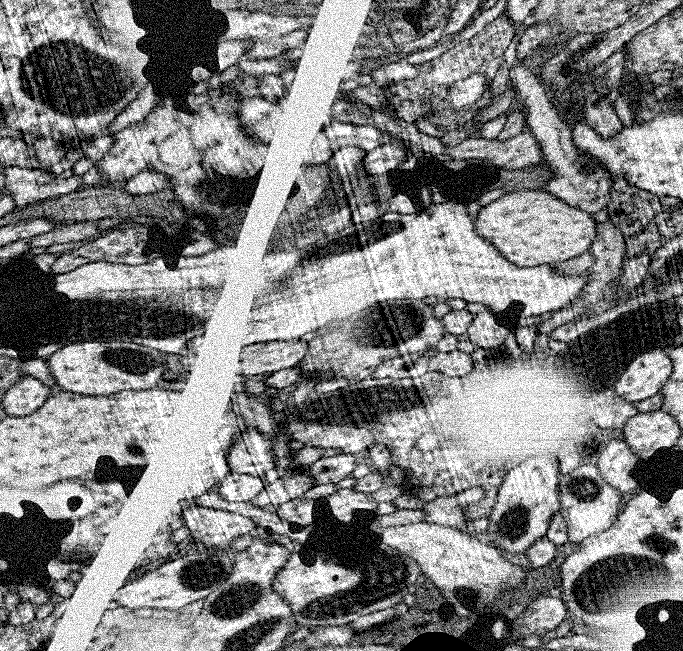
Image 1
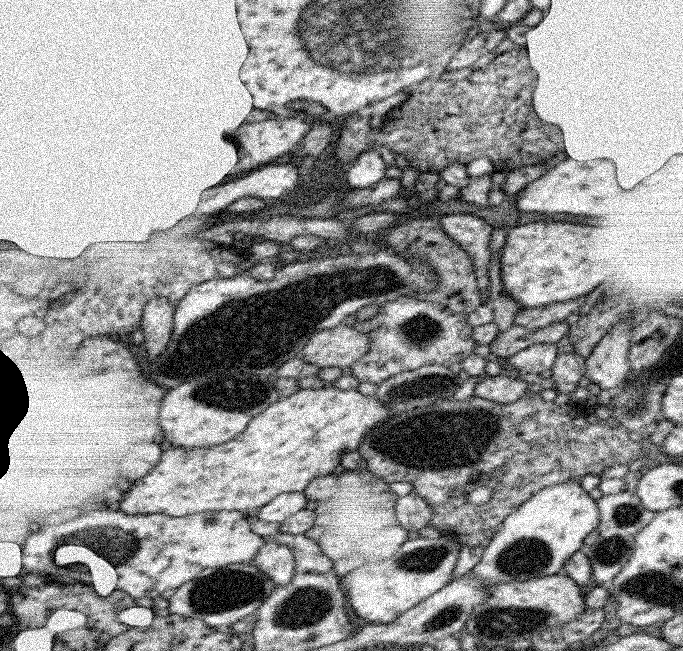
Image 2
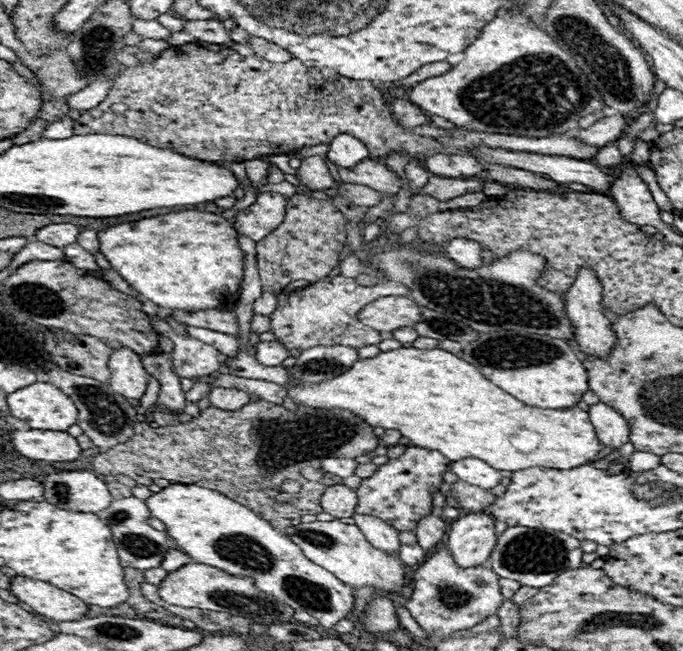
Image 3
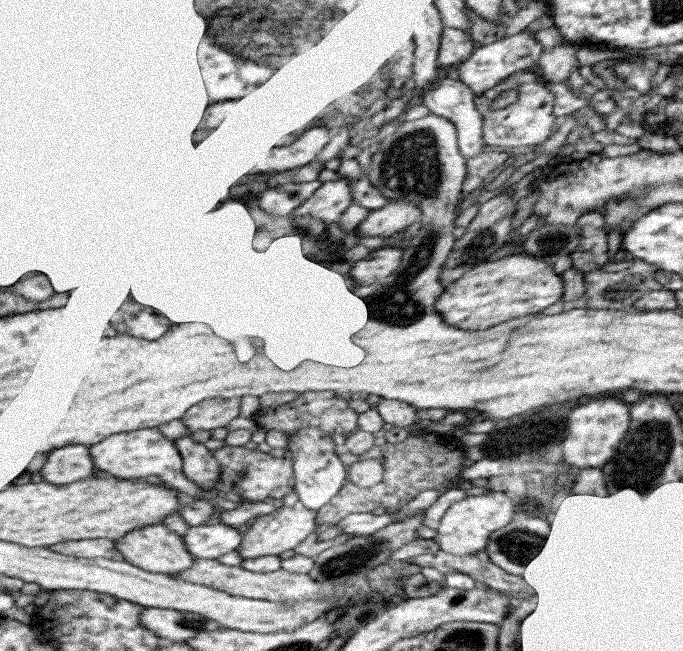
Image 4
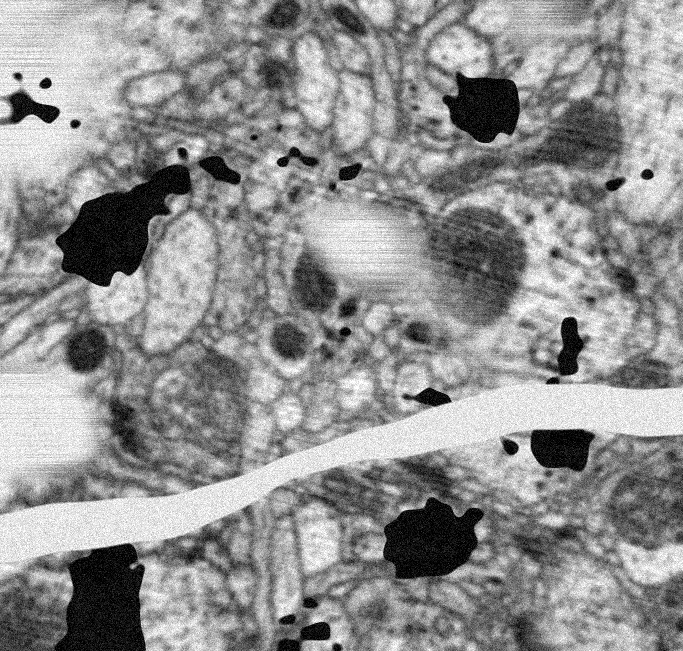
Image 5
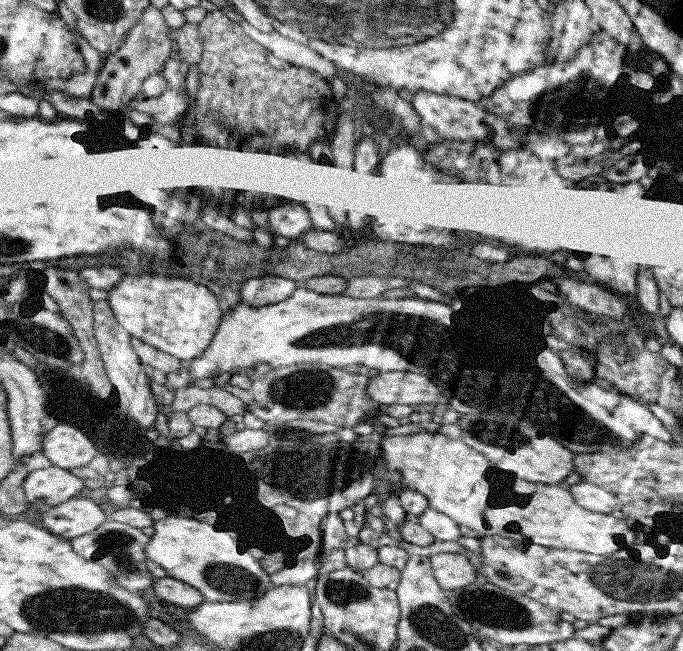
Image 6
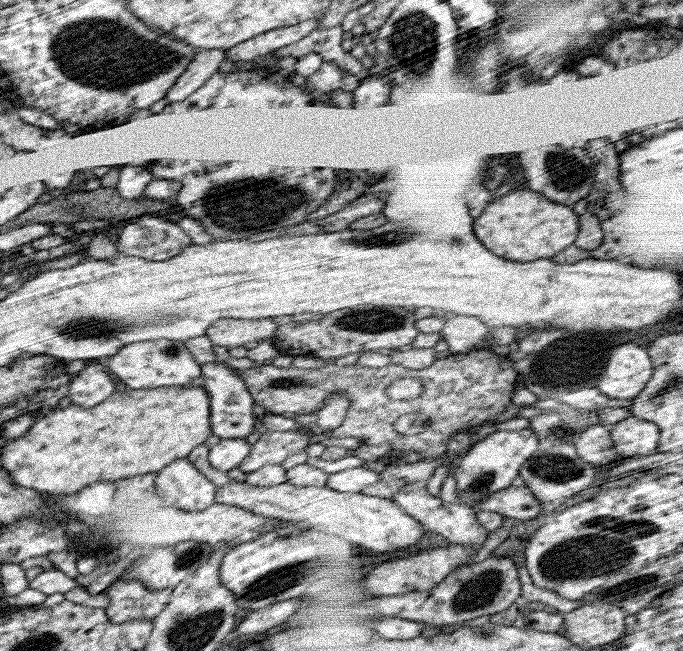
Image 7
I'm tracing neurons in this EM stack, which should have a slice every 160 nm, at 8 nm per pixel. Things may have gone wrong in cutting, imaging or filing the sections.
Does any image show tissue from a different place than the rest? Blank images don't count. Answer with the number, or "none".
5

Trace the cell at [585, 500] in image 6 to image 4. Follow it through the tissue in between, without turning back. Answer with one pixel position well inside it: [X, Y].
[67, 465]

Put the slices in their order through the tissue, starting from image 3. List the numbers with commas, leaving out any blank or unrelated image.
3, 2, 6, 1, 7, 4

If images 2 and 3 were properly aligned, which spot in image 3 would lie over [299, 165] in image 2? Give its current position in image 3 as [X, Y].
[407, 128]

